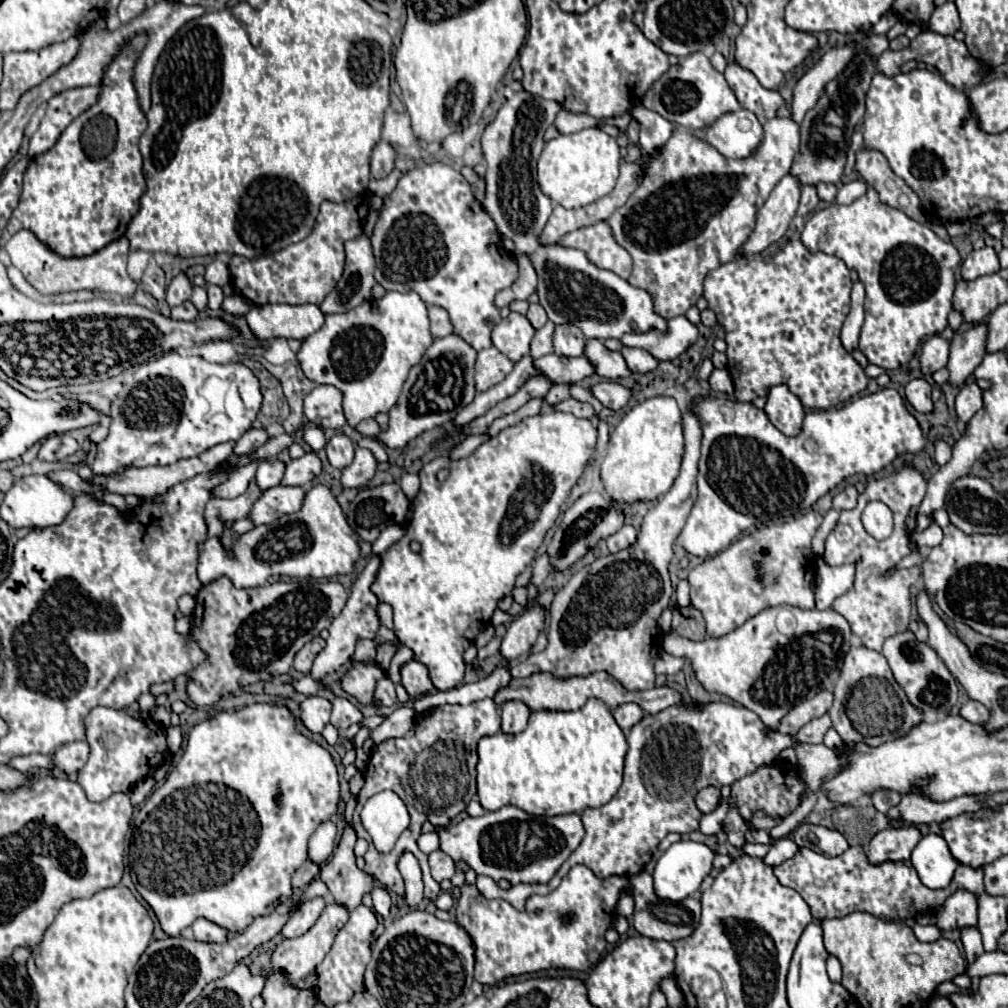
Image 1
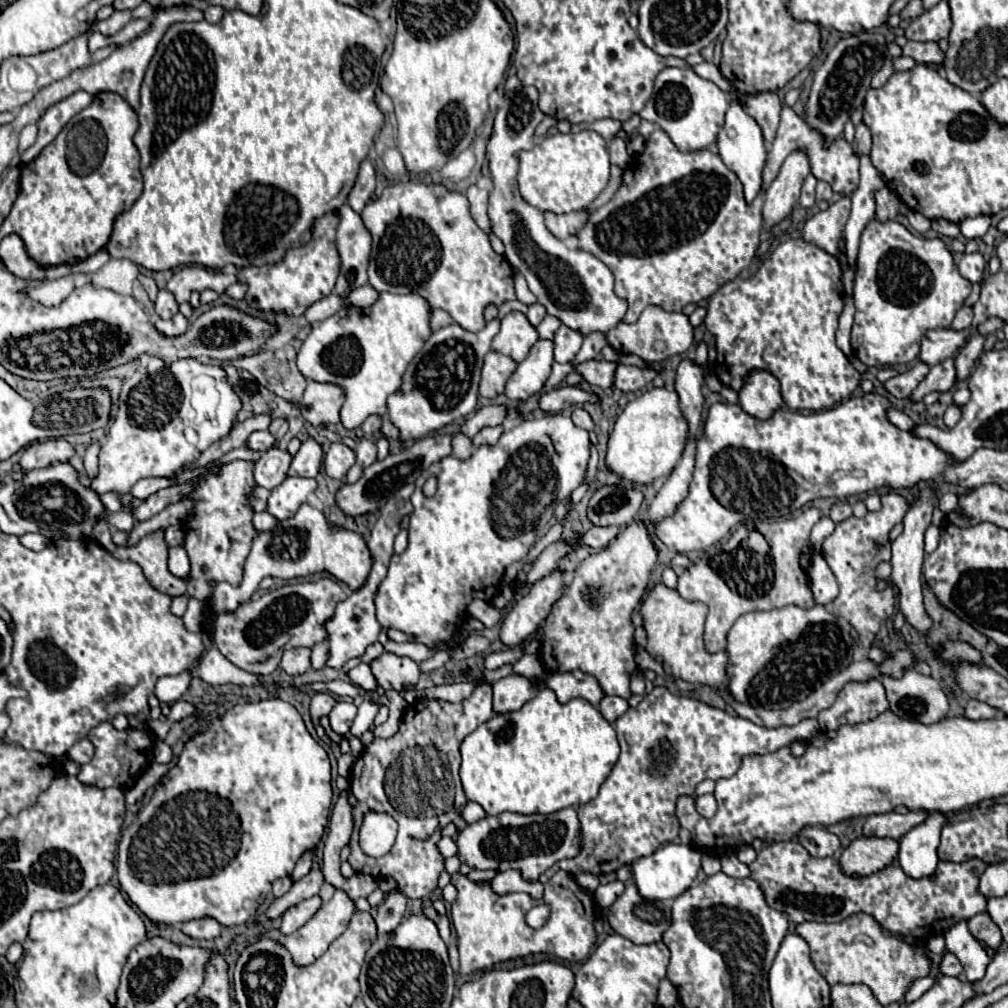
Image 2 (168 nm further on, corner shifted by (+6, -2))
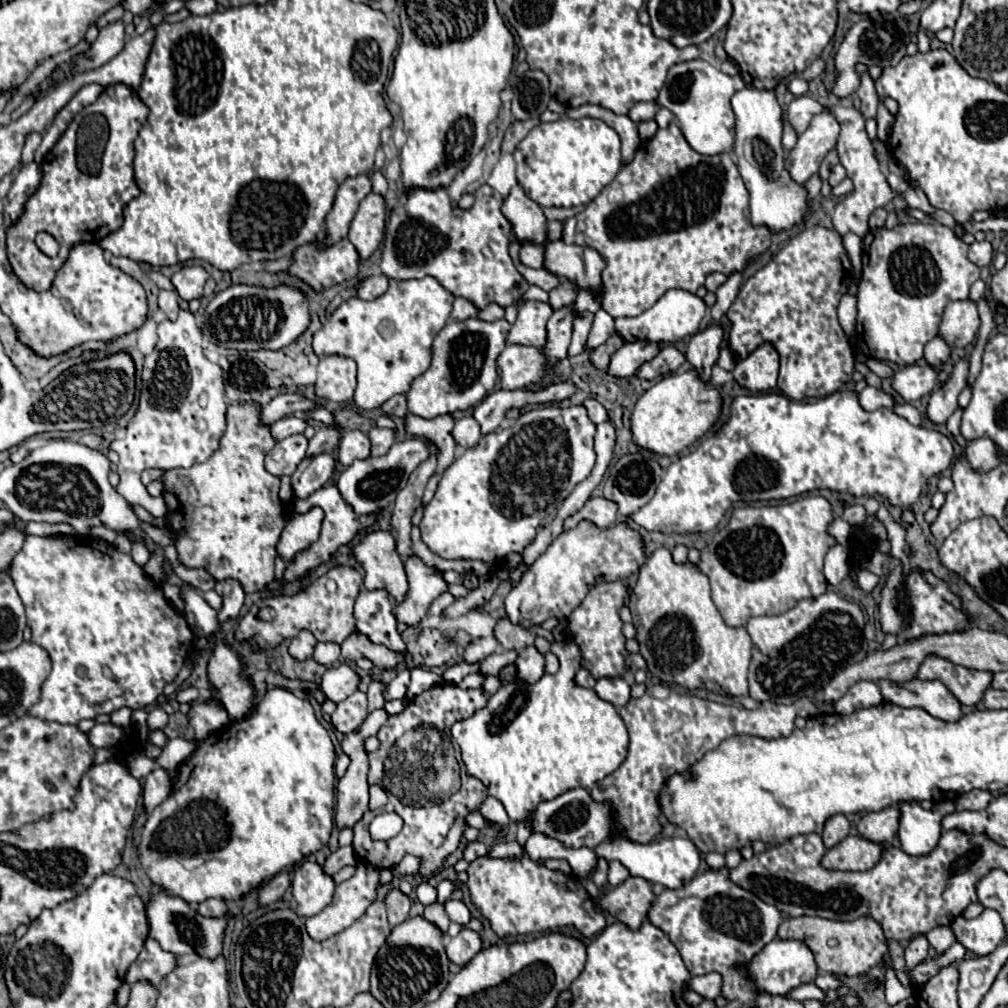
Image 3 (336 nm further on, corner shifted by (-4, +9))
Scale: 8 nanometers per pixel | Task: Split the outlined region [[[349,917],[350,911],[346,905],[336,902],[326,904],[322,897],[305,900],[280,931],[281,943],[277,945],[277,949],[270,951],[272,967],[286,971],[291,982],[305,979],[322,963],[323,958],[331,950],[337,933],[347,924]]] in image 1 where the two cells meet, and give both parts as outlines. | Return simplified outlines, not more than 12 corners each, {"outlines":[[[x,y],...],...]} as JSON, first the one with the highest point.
{"outlines":[[[322,897],[305,900],[279,937],[295,938],[315,925],[325,907]],[[326,904],[315,925],[295,938],[279,939],[272,967],[291,982],[322,963],[350,911]]]}

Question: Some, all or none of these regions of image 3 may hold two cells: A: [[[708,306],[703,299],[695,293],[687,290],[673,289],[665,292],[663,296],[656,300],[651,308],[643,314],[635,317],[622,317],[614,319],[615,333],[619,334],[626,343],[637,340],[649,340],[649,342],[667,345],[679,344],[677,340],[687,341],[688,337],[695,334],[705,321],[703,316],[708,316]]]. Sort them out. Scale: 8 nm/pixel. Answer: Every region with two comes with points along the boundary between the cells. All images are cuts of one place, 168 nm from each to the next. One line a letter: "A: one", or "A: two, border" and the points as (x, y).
A: one

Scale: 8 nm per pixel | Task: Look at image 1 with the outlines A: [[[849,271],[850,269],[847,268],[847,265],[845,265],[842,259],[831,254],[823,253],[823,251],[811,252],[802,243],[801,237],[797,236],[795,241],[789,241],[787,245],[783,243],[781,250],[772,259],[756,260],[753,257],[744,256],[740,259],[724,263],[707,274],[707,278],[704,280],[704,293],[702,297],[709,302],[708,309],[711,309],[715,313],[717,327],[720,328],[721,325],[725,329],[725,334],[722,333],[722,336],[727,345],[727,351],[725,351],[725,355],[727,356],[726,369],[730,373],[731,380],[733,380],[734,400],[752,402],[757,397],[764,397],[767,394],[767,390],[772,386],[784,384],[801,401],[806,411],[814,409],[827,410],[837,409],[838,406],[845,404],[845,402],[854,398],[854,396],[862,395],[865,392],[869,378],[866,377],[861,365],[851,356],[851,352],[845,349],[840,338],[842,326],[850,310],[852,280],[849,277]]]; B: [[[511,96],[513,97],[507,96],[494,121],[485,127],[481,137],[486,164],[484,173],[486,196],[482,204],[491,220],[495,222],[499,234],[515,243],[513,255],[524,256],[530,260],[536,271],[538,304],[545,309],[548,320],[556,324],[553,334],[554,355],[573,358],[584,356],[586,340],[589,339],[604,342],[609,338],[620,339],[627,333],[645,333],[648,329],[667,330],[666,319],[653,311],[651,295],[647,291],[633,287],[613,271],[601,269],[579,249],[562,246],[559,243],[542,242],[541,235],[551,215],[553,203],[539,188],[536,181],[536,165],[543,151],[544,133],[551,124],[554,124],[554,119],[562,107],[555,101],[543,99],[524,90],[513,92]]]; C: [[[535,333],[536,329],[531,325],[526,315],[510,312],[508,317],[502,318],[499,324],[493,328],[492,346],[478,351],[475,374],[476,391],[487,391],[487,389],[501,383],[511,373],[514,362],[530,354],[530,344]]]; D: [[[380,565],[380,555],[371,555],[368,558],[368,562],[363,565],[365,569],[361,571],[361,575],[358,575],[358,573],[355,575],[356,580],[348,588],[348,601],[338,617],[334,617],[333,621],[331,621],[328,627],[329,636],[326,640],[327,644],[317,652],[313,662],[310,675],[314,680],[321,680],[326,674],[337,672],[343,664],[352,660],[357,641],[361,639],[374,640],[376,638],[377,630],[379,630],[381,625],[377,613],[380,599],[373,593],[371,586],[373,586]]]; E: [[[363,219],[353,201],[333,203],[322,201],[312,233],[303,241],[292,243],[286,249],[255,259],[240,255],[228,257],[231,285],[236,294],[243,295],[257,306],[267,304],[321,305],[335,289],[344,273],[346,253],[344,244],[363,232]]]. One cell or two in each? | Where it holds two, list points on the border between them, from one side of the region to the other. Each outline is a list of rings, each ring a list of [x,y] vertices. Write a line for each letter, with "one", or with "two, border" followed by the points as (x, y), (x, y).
A: one
B: two, border (556, 324), (574, 324), (586, 339)
C: two, border (492, 346), (494, 345), (514, 361)
D: one
E: one

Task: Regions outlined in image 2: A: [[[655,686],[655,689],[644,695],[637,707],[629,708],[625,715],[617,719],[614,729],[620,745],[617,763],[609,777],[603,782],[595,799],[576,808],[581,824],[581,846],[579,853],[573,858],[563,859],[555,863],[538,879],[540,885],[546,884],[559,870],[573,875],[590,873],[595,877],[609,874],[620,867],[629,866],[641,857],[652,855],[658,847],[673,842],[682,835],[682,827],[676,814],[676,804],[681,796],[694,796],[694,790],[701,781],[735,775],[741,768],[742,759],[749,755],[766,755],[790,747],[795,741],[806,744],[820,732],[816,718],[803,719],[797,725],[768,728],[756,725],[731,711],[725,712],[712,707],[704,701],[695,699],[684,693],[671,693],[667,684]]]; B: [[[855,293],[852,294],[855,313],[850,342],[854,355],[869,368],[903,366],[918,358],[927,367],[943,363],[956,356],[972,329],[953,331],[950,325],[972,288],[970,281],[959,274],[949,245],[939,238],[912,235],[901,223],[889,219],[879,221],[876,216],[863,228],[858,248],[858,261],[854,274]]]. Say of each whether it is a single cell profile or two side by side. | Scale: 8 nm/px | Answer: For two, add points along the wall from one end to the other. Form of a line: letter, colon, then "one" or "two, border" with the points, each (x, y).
A: one
B: two, border (949, 328), (933, 328), (928, 330), (921, 337), (918, 357)

